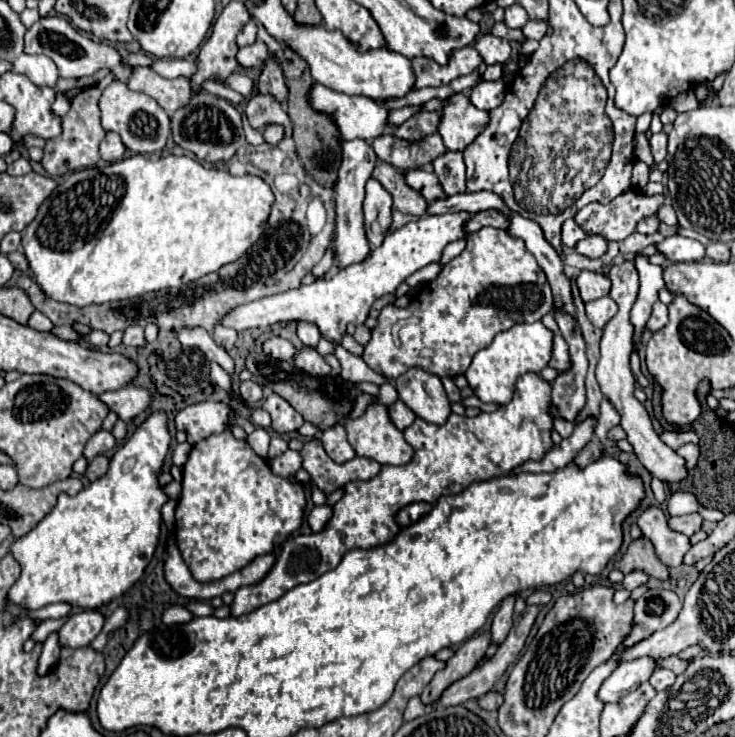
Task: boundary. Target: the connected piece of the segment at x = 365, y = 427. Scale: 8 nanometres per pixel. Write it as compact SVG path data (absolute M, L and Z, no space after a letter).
M370 404L366 408L364 416L360 416L358 420L346 420L344 428L348 432L348 442L354 448L356 456L372 458L380 464L392 464L392 466L408 464L414 456L414 450L404 440L402 432L398 428L394 428L394 424L390 424L390 412L386 412L386 408L388 406L384 406L384 404Z

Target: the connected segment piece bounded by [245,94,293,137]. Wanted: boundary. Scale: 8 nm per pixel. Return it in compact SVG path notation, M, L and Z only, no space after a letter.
M256 95L256 99L247 102L245 111L250 125L256 130L263 130L269 124L284 126L285 137L292 136L292 124L280 103L270 95Z

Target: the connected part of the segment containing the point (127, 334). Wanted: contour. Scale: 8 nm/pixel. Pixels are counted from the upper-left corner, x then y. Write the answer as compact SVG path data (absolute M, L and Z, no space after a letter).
M128 326L124 330L124 338L122 338L122 344L126 346L144 346L144 328L142 326Z

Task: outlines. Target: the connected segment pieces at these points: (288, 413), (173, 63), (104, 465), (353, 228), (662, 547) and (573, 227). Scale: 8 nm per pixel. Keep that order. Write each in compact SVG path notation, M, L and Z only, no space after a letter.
M272 394L268 400L264 400L262 408L272 416L272 428L278 434L296 432L304 424L304 418L278 394Z
M156 58L150 66L154 72L158 72L162 78L190 78L198 70L194 62L188 60L170 60L170 58Z
M96 456L94 460L90 460L90 462L88 462L88 468L86 468L84 476L92 482L92 480L96 480L96 478L104 476L104 474L106 474L106 470L108 470L108 458L106 458L106 456Z
M350 140L342 142L342 166L338 172L338 182L334 186L336 190L336 240L334 240L334 252L340 268L348 268L354 262L366 260L370 256L372 248L366 240L364 232L364 214L362 214L362 200L364 200L364 186L370 178L376 164L376 154L372 146L366 140Z
M652 506L644 510L638 518L638 526L644 532L644 536L654 544L658 560L668 568L680 566L684 554L692 548L688 536L682 536L680 532L674 532L668 526L666 514L662 512L660 506Z
M566 220L562 226L562 244L566 246L576 246L578 240L584 240L586 232L574 222L574 220Z

